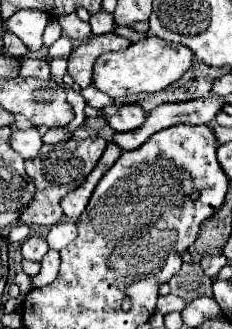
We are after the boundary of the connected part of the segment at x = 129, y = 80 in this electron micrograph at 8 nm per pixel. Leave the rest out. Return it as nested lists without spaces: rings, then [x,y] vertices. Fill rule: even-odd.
[[[150,33],[146,39],[132,43],[124,51],[100,55],[94,65],[94,87],[112,99],[124,99],[138,93],[154,93],[178,81],[192,67],[192,63],[192,49],[184,45],[172,45]]]

